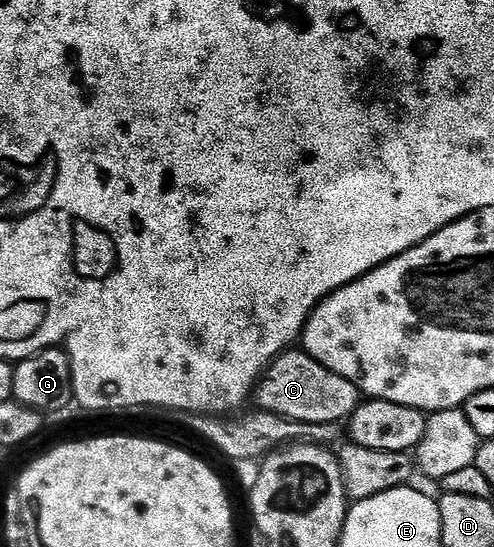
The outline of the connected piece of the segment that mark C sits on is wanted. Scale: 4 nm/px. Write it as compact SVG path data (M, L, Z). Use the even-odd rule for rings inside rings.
M290 349L272 364L268 374L259 384L258 399L259 395L259 410L269 411L286 419L292 419L294 422L304 423L339 423L352 416L362 404L362 392L353 383L346 381L346 377L326 369L326 365L310 357L303 349Z

